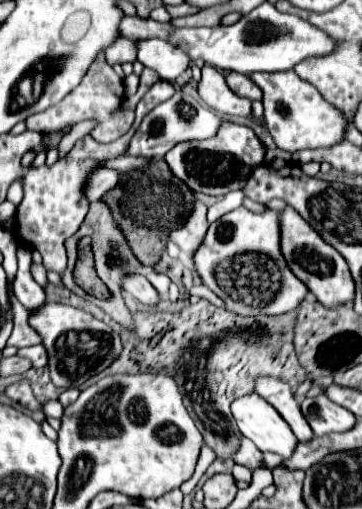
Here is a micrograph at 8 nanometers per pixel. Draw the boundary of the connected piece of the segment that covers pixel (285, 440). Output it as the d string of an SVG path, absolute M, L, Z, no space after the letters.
M257 394L237 398L231 404L231 412L241 434L249 438L261 452L279 454L283 460L293 456L299 440L291 426L265 398Z

